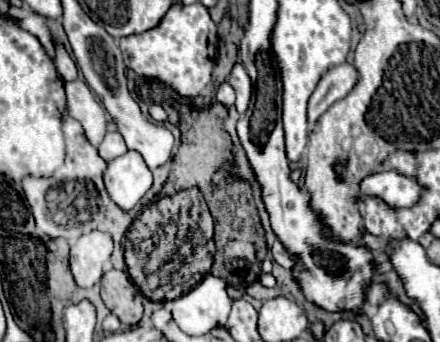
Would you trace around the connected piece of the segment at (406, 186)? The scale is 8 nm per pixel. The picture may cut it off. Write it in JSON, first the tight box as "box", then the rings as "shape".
{"box":[360,171,418,207],"shape":[[[394,171],[370,175],[360,183],[360,197],[376,195],[392,207],[412,207],[418,201],[418,183],[412,177],[396,175]]]}

